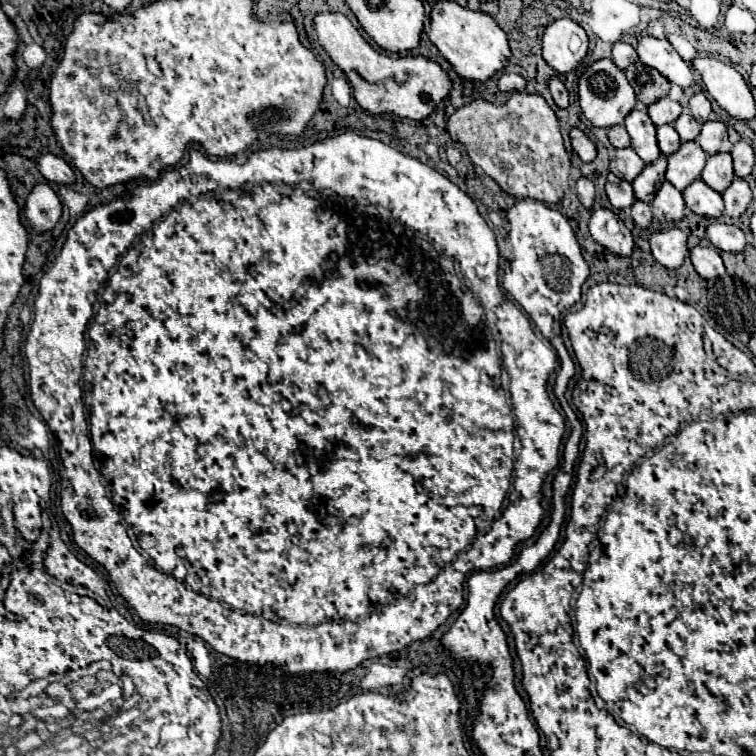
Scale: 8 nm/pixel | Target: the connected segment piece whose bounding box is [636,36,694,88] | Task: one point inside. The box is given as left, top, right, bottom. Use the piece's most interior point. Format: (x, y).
(658, 53)

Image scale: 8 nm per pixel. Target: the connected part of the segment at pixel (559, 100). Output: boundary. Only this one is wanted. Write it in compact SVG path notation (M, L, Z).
M558 76L550 78L550 94L552 94L556 106L560 106L560 108L568 106L568 90L566 90L564 82Z

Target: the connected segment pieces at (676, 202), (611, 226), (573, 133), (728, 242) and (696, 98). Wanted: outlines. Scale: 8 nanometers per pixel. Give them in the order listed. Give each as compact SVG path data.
M664 182L652 200L652 214L662 224L682 220L684 216L682 192L676 190L670 182Z
M596 208L588 222L592 238L616 256L630 256L634 238L630 228L610 208Z
M574 126L570 130L570 140L572 140L572 148L580 156L580 160L592 162L596 158L596 146L594 146L594 142L580 128Z
M712 222L706 228L706 238L720 250L726 252L742 252L746 246L746 236L738 226L724 224L724 222Z
M696 92L696 94L690 98L690 112L692 112L692 116L696 118L696 122L704 124L704 122L708 120L708 114L712 112L710 100L708 100L702 92Z

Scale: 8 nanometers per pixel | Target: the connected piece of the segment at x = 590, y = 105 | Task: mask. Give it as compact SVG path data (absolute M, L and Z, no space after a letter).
M610 58L598 60L584 70L584 74L578 80L578 96L580 96L580 108L582 108L584 116L594 126L602 126L602 128L622 124L626 114L630 114L630 110L636 104L634 88L628 84L624 72Z

